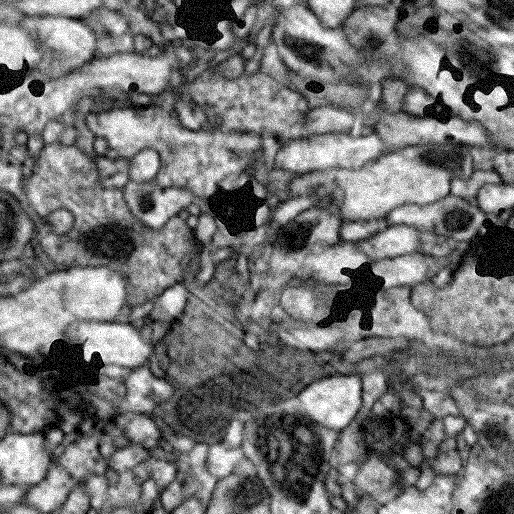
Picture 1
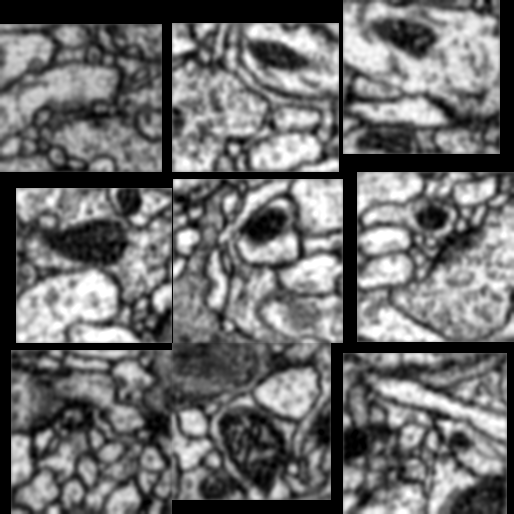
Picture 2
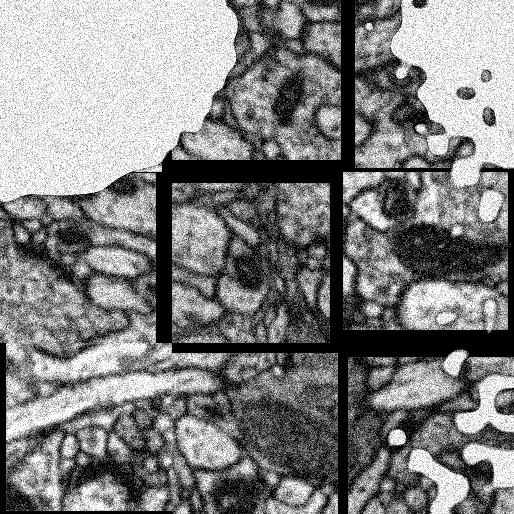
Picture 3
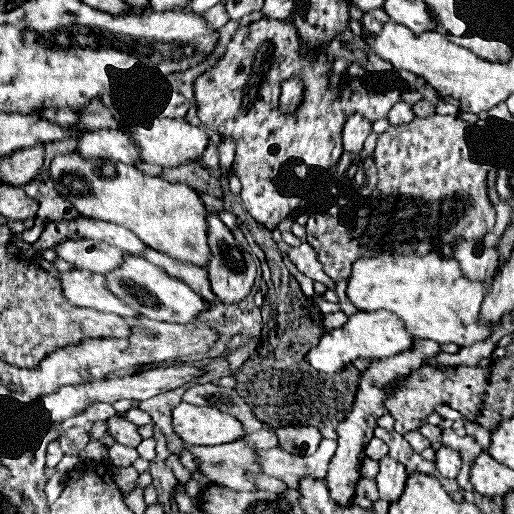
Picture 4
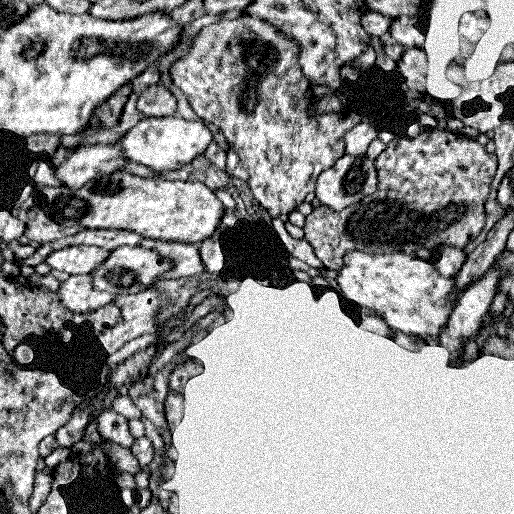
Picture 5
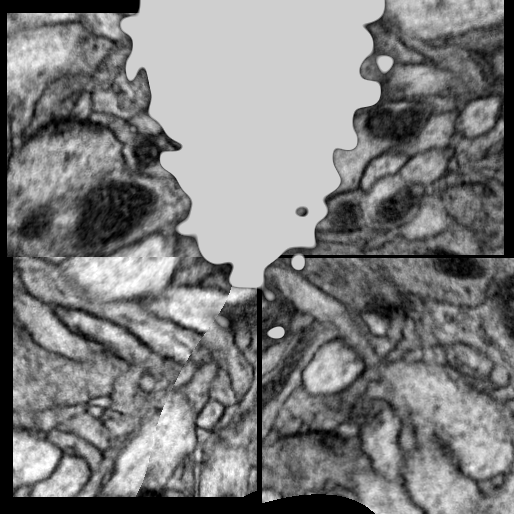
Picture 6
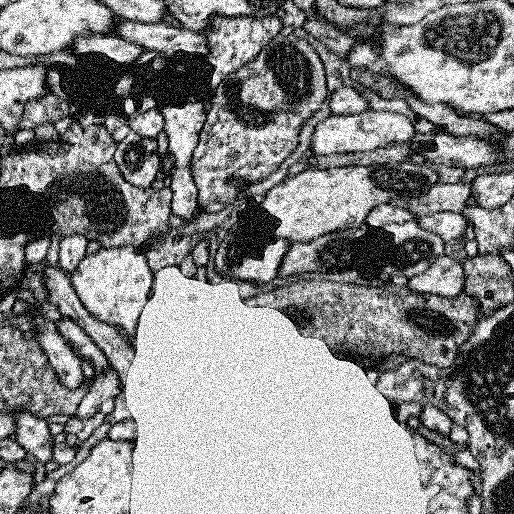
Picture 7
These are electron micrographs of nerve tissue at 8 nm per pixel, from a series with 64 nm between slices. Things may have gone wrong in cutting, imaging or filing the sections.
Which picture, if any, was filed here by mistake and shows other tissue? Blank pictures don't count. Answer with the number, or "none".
none

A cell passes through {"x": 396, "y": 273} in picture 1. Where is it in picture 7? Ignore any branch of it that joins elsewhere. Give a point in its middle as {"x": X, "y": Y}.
{"x": 447, "y": 277}

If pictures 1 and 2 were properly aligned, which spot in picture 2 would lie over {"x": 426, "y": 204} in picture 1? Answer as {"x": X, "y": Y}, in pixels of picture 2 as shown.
{"x": 401, "y": 204}

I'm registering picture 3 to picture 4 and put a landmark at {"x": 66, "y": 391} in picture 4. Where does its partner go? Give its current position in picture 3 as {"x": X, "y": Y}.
{"x": 94, "y": 385}

